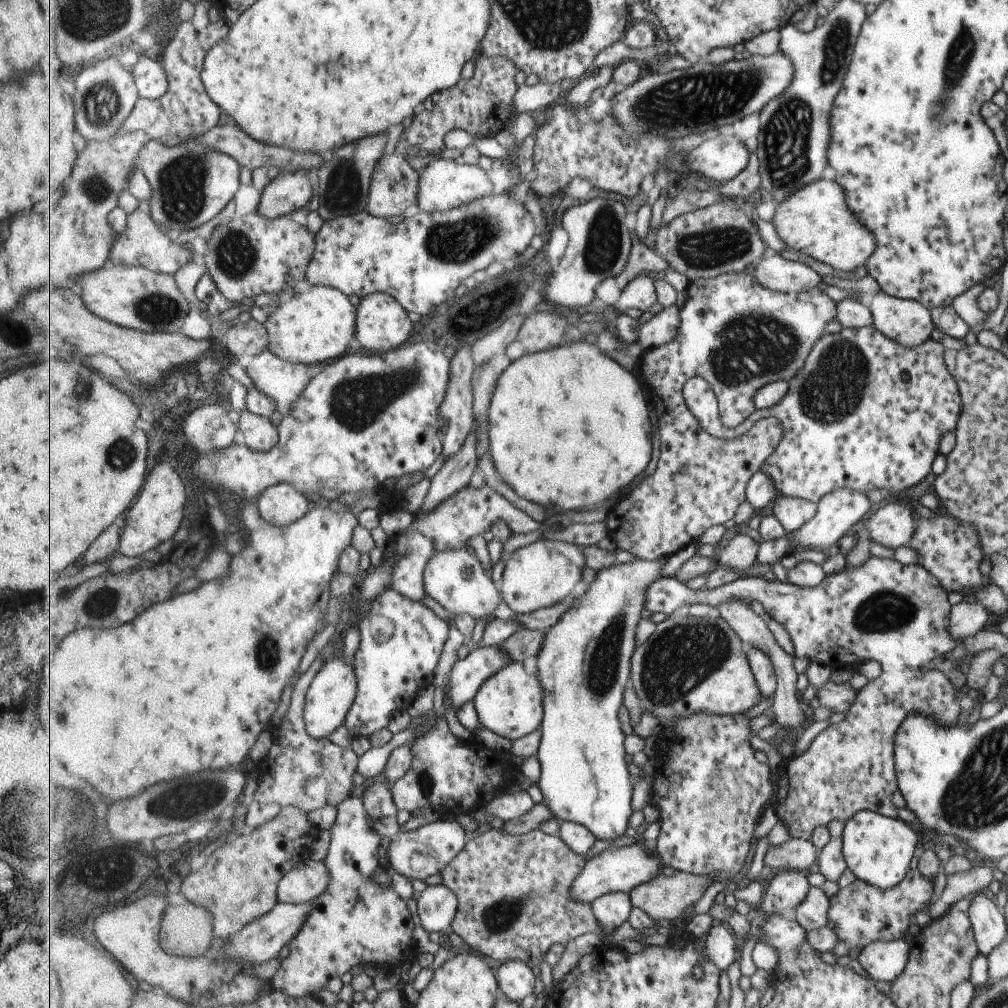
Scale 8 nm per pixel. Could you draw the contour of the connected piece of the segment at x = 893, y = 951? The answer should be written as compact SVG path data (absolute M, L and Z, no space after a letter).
M903 939L873 941L862 947L856 960L873 982L884 980L890 983L907 962L908 945Z

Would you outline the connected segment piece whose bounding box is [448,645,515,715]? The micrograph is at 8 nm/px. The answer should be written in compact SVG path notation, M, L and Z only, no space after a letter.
M499 645L476 647L463 660L457 660L448 682L455 715L461 705L474 700L486 680L511 662L515 661Z

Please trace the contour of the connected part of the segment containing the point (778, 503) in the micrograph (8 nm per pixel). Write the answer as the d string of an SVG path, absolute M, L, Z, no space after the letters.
M779 496L772 505L771 511L786 528L786 532L799 530L816 513L816 503L801 497Z

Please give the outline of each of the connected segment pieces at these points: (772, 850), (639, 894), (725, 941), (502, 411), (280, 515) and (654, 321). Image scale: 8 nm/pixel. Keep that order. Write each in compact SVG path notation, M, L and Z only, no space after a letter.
M793 837L789 842L768 847L764 856L764 866L769 866L775 873L809 872L812 870L816 854L816 848L809 841Z
M673 871L672 873L664 872L657 878L649 882L636 886L629 896L634 907L641 907L647 914L650 914L656 921L665 918L665 920L675 920L679 918L679 914L683 910L687 910L687 906L697 904L703 894L707 892L707 888L714 882L715 873L708 875L698 875L685 871Z
M721 925L711 926L707 932L706 959L713 961L721 970L727 970L740 952L736 945L736 936Z
M587 340L584 342L571 342L566 345L563 344L561 347L557 347L551 350L536 352L533 354L528 354L518 358L516 361L513 361L509 364L509 366L501 373L498 378L498 383L492 398L492 403L488 412L488 423L489 423L489 438L490 438L490 446L489 452L492 456L493 464L495 469L497 470L500 478L520 497L523 497L529 501L532 501L536 504L542 505L543 507L555 507L560 511L566 510L586 510L591 507L596 507L607 501L608 498L613 498L613 494L619 494L623 489L625 489L629 484L635 481L637 476L640 476L646 470L648 470L651 466L649 466L649 462L653 462L653 422L652 412L649 412L649 404L647 404L647 398L645 398L645 394L643 394L643 390L641 390L641 386L639 386L640 382L637 382L637 378L631 374L630 370L626 370L622 364L619 364L614 359L608 358L595 346L594 343L588 342Z
M287 483L274 485L257 496L256 504L261 516L276 527L289 526L309 512L309 499Z
M673 305L658 309L657 313L639 328L639 343L642 352L647 349L669 344L680 331L681 306Z

